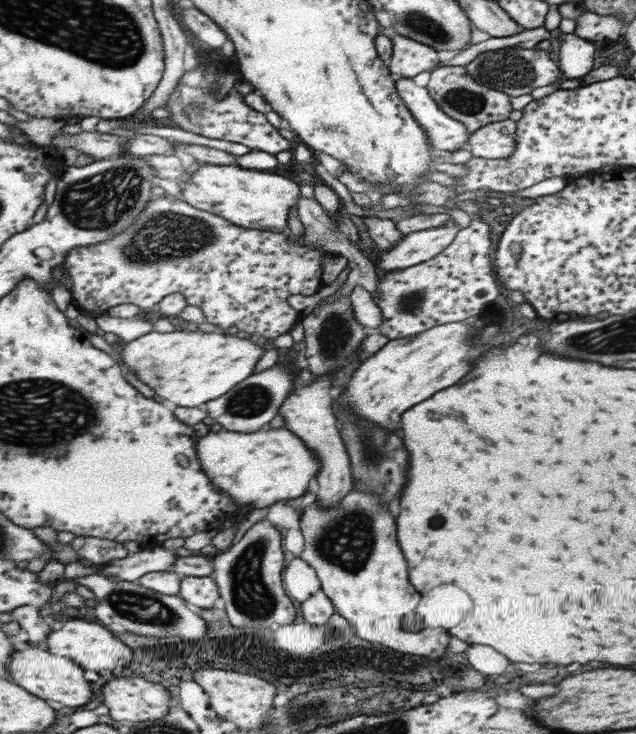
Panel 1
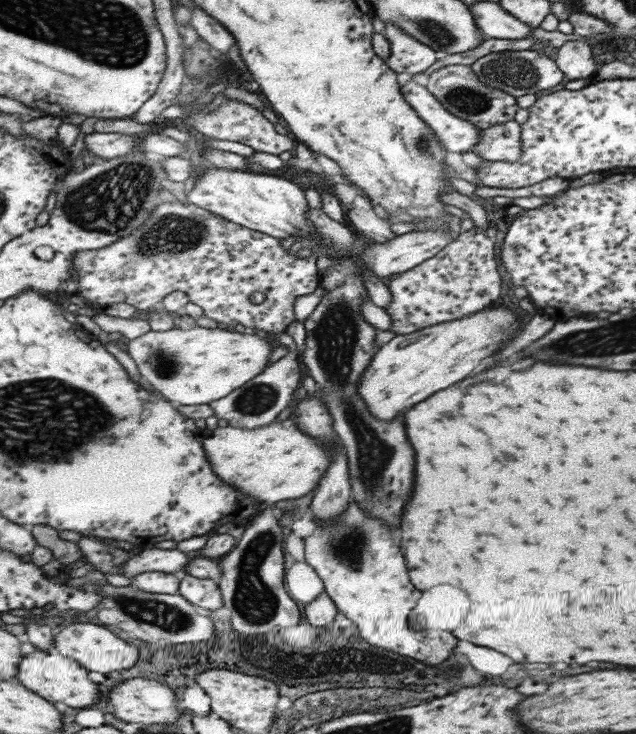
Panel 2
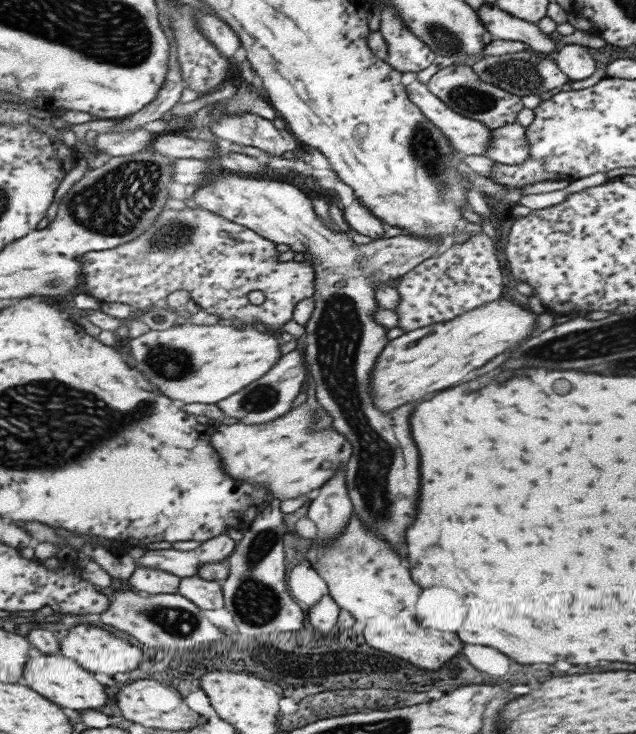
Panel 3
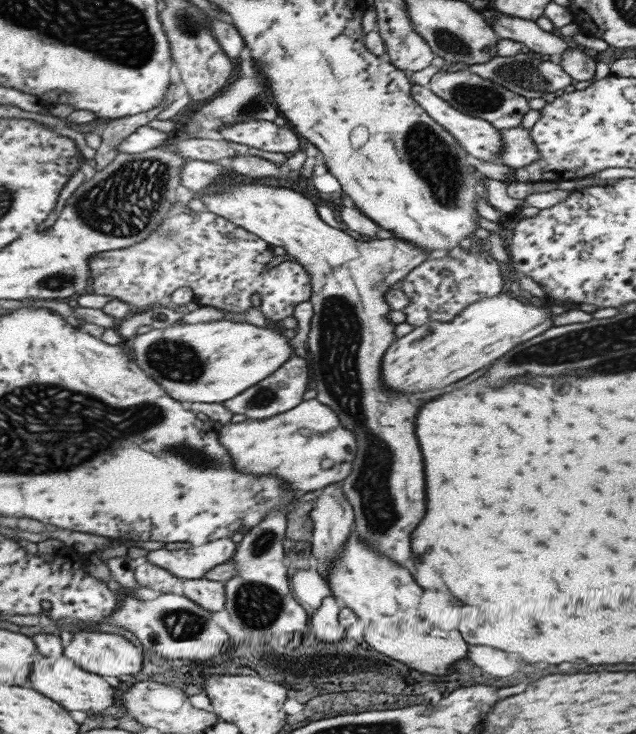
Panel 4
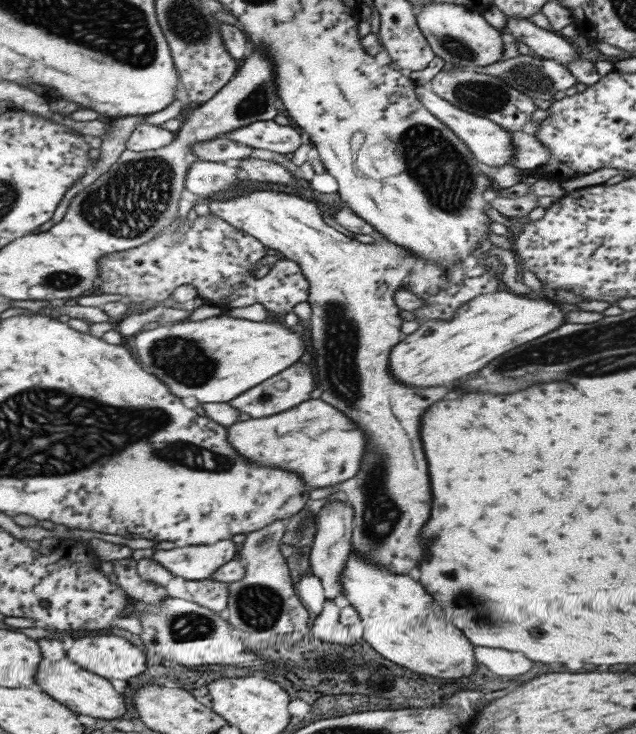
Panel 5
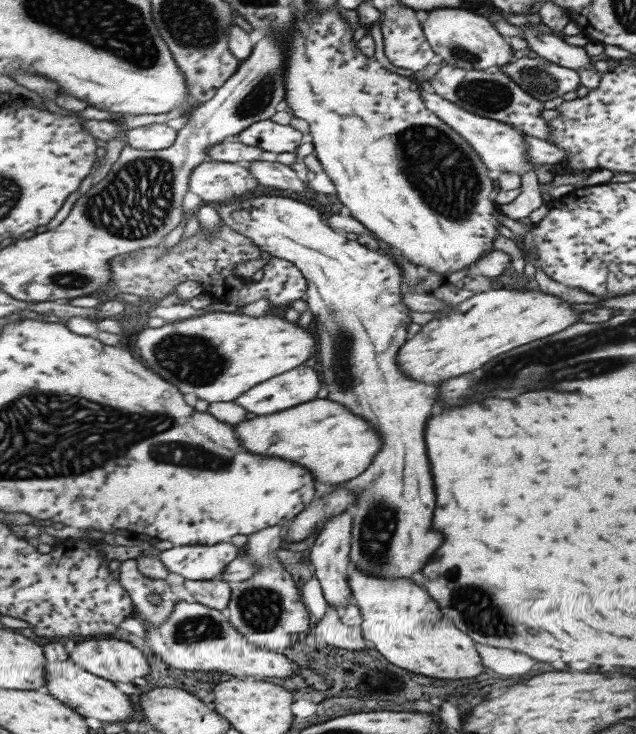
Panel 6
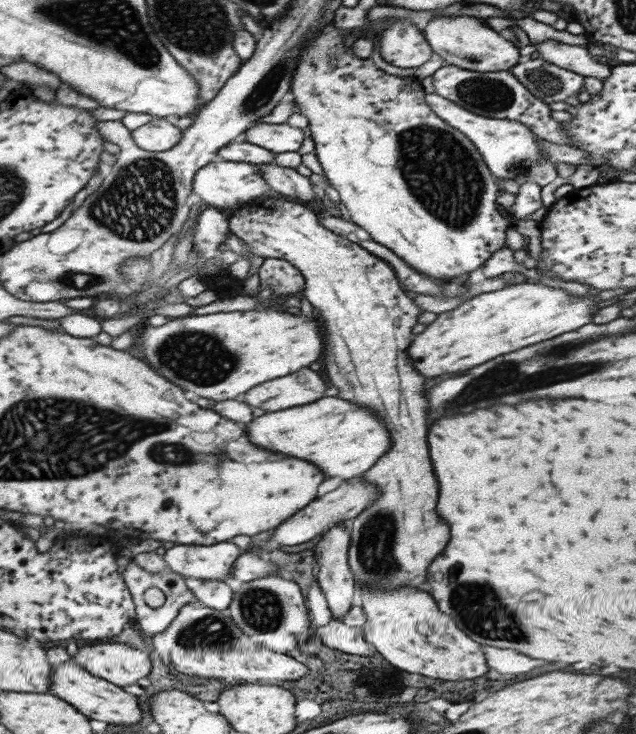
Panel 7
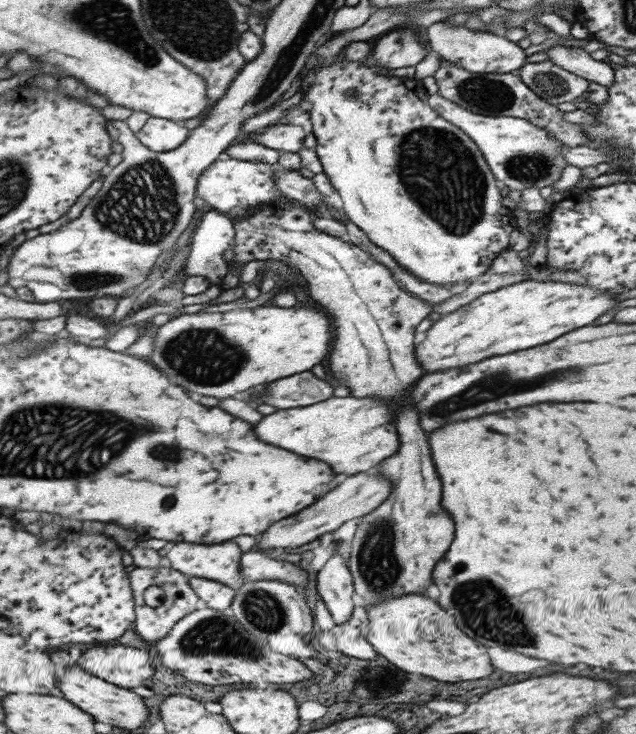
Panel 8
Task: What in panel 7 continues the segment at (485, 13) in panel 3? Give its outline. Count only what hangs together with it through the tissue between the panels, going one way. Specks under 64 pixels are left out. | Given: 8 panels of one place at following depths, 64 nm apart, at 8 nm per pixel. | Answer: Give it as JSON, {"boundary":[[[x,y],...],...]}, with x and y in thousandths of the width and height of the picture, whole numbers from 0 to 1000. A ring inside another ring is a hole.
{"boundary":[[[860,53],[838,61],[854,82],[910,104],[929,104],[948,112],[961,101],[961,90],[943,87],[928,78],[918,61],[892,61]]]}

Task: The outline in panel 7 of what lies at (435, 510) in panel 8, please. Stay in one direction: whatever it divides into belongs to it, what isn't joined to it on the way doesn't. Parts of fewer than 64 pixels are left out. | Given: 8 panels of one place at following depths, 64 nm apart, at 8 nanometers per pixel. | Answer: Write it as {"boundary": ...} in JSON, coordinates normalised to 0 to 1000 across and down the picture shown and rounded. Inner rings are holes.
{"boundary":[[[421,270],[407,275],[392,272],[379,281],[349,289],[355,292],[362,316],[392,338],[393,349],[442,353],[473,372],[478,392],[472,403],[483,407],[492,420],[492,428],[502,428],[511,447],[508,493],[517,523],[531,531],[527,541],[583,557],[602,574],[615,595],[612,613],[580,640],[564,647],[564,653],[574,653],[596,666],[596,678],[590,678],[590,684],[583,684],[552,707],[546,766],[557,794],[571,802],[602,805],[640,800],[640,796],[643,801],[659,798],[662,793],[668,793],[675,760],[681,763],[684,757],[690,757],[706,736],[706,717],[684,700],[687,657],[668,605],[671,548],[662,534],[662,523],[668,515],[656,510],[640,484],[640,471],[646,469],[649,459],[646,447],[656,441],[662,421],[649,413],[645,401],[624,383],[612,360],[561,331],[549,330],[508,311],[492,286],[480,278]]]}

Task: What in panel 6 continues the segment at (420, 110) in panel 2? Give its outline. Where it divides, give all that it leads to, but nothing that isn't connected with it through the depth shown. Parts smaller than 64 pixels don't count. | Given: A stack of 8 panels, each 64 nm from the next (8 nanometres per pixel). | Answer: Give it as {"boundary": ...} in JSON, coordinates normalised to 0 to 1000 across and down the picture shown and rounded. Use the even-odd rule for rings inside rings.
{"boundary":[[[662,119],[659,120],[659,131],[668,147],[679,155],[684,155],[690,165],[697,165],[701,172],[706,172],[717,183],[734,192],[744,206],[753,211],[755,221],[763,226],[763,230],[775,237],[788,234],[803,234],[813,240],[822,240],[835,233],[844,240],[847,251],[866,249],[873,238],[871,226],[835,226],[825,215],[825,185],[818,174],[799,172],[792,166],[778,165],[777,162],[758,161],[750,155],[739,155],[728,151],[722,144],[692,134],[689,128],[671,127]]]}

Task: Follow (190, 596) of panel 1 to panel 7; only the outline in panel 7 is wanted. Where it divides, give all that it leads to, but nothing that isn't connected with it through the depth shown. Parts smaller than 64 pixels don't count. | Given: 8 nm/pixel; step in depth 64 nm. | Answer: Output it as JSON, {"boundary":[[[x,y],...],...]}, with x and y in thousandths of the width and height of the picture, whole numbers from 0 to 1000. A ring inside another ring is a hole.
{"boundary":[[[294,787],[289,793],[316,826],[338,832],[351,832],[360,827],[368,808],[357,796],[338,790],[322,792],[303,787]]]}

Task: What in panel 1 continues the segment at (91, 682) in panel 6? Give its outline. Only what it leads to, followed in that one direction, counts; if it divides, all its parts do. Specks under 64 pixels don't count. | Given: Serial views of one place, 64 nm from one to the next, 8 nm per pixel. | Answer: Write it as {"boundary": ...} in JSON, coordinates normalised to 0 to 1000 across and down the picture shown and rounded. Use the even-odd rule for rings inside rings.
{"boundary":[[[47,877],[39,886],[24,886],[11,902],[13,925],[58,951],[94,956],[105,965],[129,963],[143,954],[143,935],[131,924],[131,911],[108,896],[79,891],[71,881]]]}

